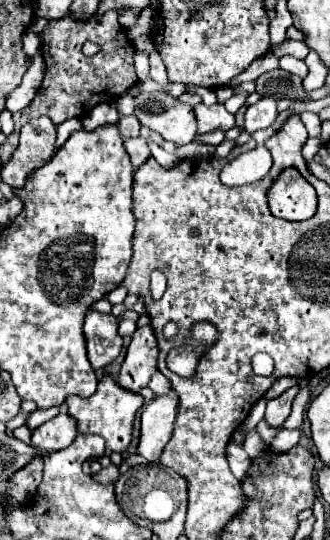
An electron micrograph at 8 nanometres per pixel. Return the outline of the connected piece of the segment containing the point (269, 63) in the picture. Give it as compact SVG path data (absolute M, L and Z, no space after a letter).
M266 54L266 56L262 56L262 58L258 58L244 74L240 74L240 80L242 82L248 82L248 80L256 80L260 74L264 74L264 72L270 72L270 70L276 70L279 68L279 59L274 56L274 54Z

